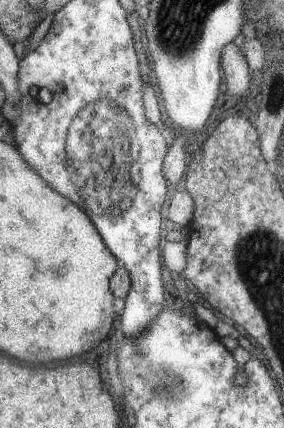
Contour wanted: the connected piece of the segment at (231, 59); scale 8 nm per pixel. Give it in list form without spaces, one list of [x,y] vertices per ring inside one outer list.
[[[234,41],[229,42],[222,49],[222,70],[228,92],[236,99],[240,99],[249,90],[251,69],[246,63],[244,53],[236,47]]]

